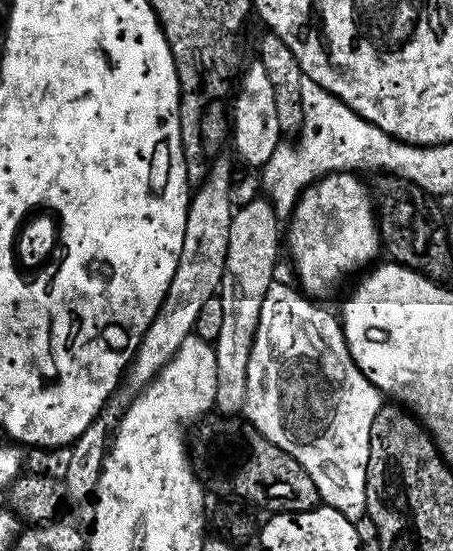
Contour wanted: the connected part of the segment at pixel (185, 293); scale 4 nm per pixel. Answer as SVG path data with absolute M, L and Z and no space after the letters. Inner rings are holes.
M223 154L209 165L206 180L196 188L194 201L188 204L184 250L180 254L180 266L176 266L176 278L172 278L172 286L164 298L162 309L146 331L138 353L134 355L134 363L124 377L124 388L133 394L141 394L162 373L176 350L180 350L186 339L194 335L196 318L200 318L200 310L208 298L219 295L236 211L236 203L230 197L234 192L235 161L230 161L228 157Z

